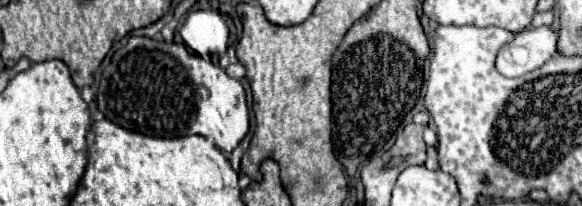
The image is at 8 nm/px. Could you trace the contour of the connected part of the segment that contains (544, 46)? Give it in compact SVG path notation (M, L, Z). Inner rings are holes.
M549 26L527 28L523 32L515 34L515 40L505 44L499 50L499 54L497 54L497 72L503 74L505 78L519 78L527 72L533 72L533 70L541 68L547 60L553 58L555 52L557 52L557 34Z

